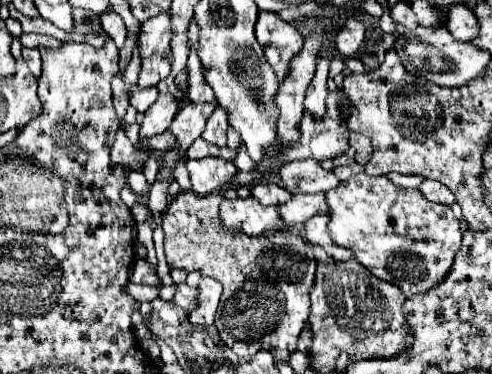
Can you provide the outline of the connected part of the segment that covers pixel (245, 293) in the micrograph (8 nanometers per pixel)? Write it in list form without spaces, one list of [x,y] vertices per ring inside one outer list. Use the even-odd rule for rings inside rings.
[[[183,191],[171,201],[167,213],[161,217],[167,263],[185,271],[201,271],[201,275],[213,277],[223,285],[223,297],[215,313],[215,327],[219,329],[221,339],[235,353],[255,353],[257,349],[269,349],[271,353],[293,353],[297,349],[299,333],[309,317],[309,291],[315,283],[317,271],[313,249],[293,233],[249,237],[239,233],[239,229],[223,229],[223,225],[219,225],[221,201],[222,196],[217,193],[195,195],[191,191]],[[299,255],[303,255],[303,261],[297,259]]]

